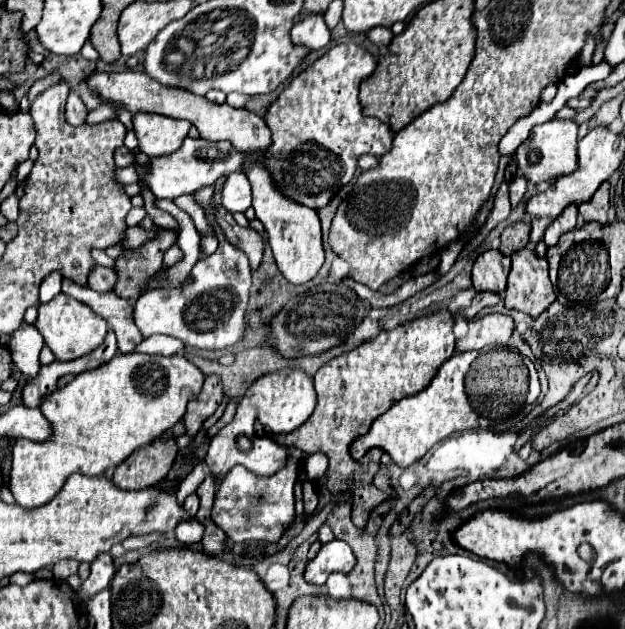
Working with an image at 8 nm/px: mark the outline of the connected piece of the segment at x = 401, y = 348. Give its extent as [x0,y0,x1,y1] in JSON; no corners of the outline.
[276,309,454,529]

